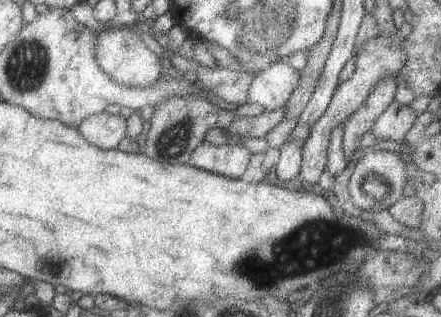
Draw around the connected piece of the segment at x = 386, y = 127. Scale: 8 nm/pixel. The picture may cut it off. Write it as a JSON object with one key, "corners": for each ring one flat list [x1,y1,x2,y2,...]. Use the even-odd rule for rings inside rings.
{"corners":[[393,101,377,118,371,132,380,140,400,141,413,128,417,117,411,106]]}

